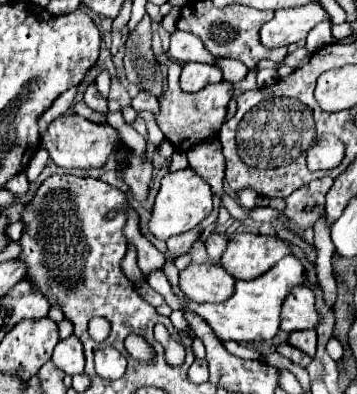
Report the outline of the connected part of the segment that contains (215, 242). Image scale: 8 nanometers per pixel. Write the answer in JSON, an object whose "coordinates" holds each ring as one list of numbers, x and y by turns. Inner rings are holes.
{"coordinates":[[211,233,205,241,205,247,207,247,207,253,211,257,211,263,215,265,221,265,221,257,223,257,223,251,227,247,227,235,221,235,221,233]]}

